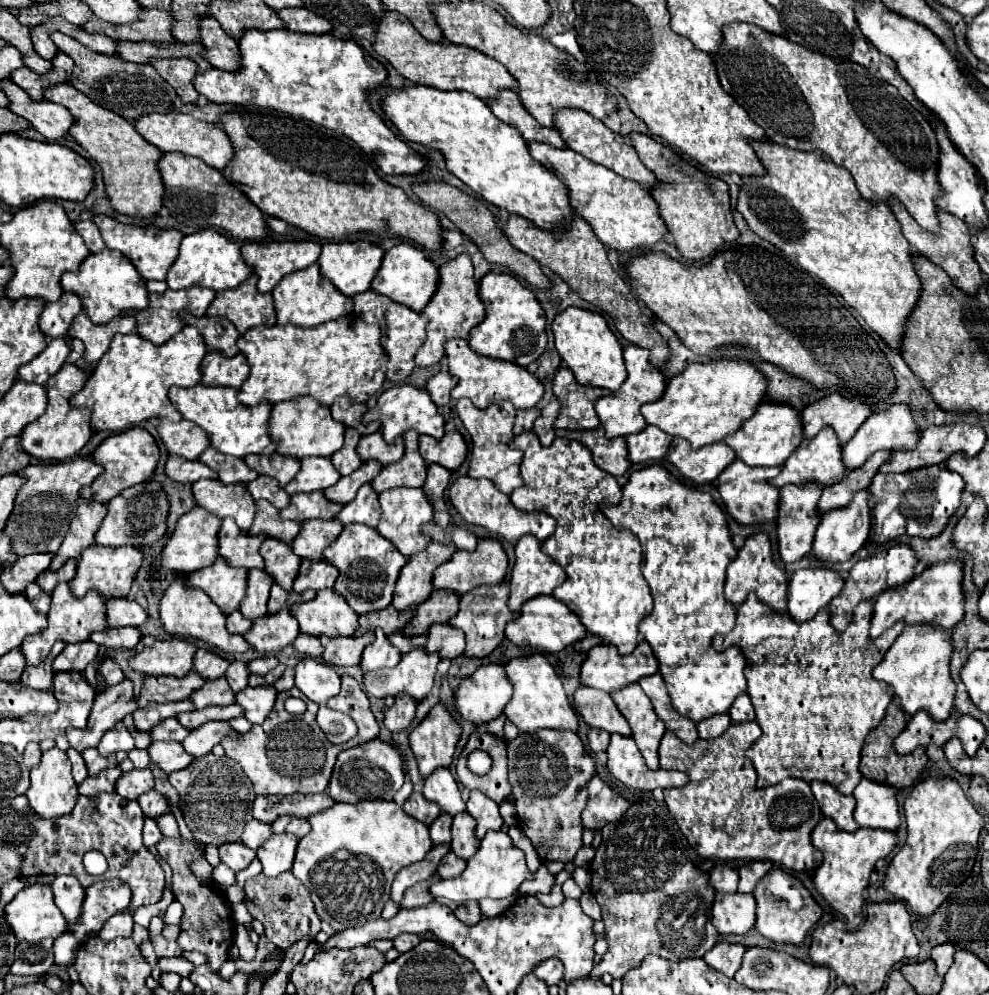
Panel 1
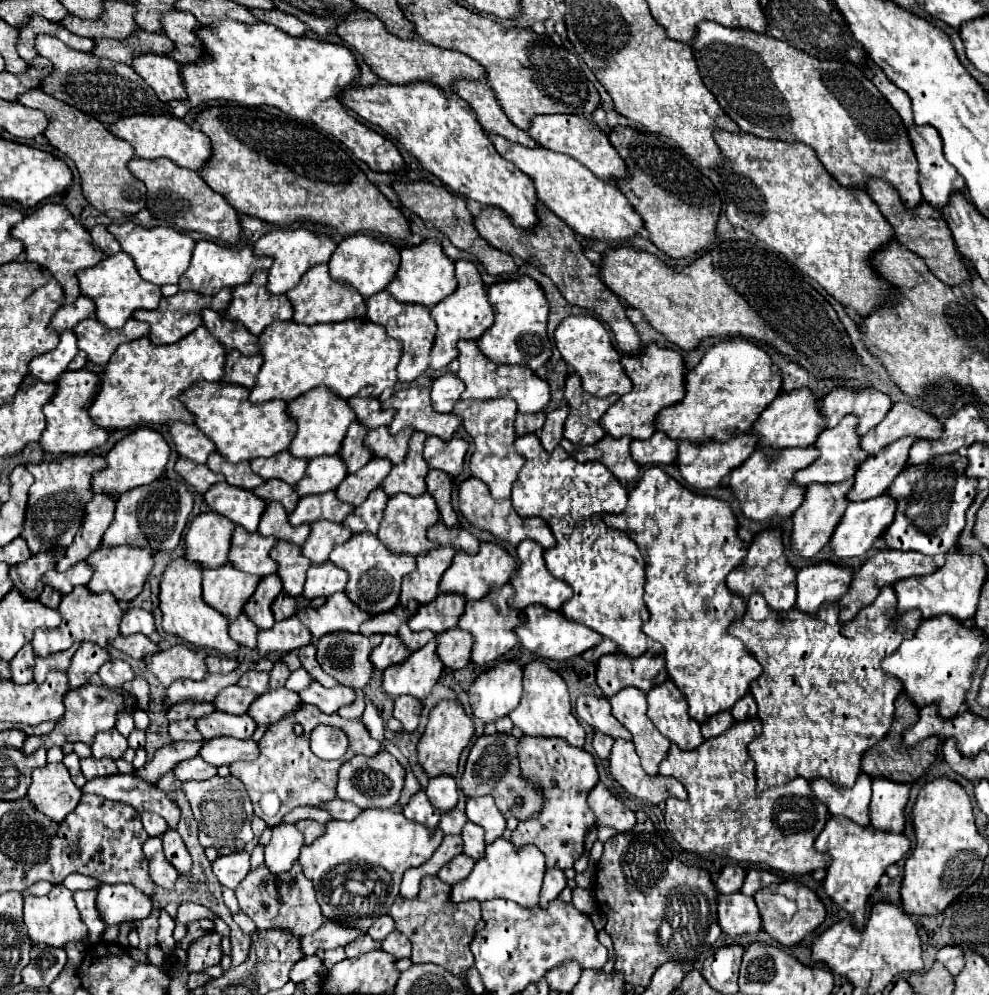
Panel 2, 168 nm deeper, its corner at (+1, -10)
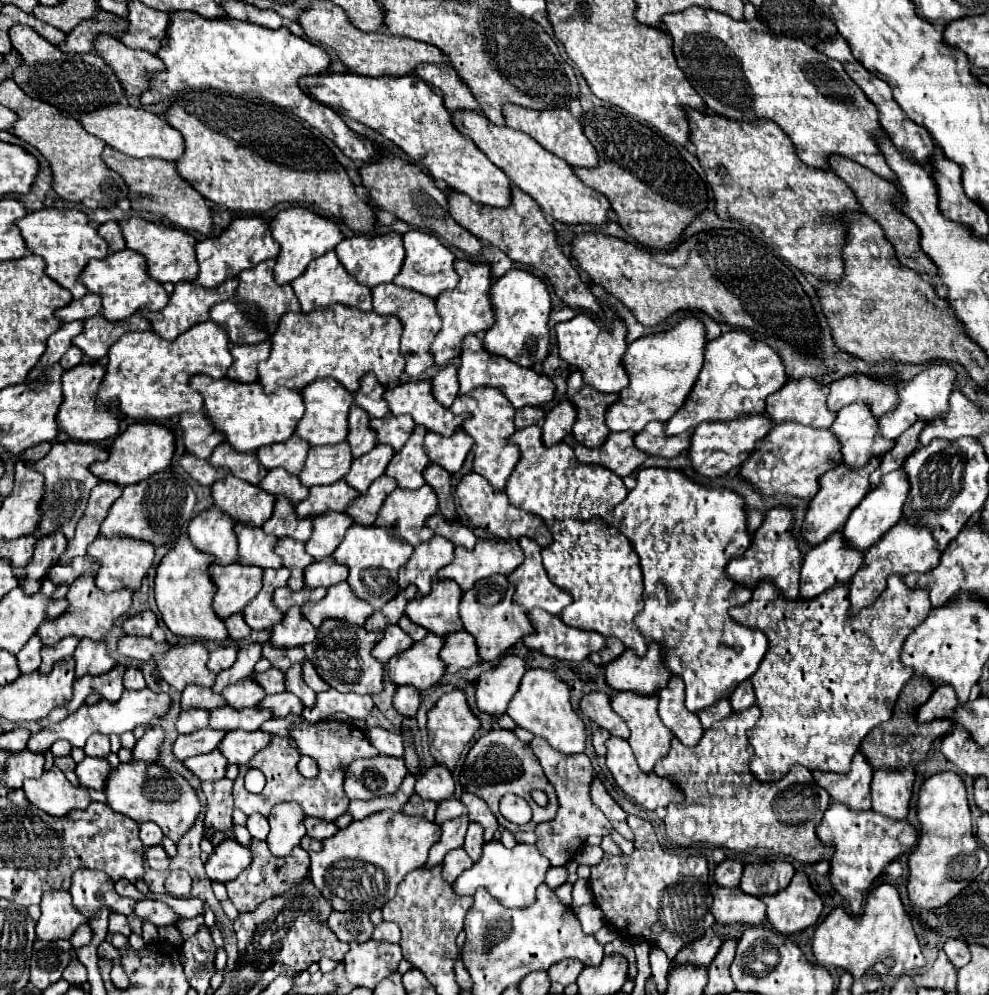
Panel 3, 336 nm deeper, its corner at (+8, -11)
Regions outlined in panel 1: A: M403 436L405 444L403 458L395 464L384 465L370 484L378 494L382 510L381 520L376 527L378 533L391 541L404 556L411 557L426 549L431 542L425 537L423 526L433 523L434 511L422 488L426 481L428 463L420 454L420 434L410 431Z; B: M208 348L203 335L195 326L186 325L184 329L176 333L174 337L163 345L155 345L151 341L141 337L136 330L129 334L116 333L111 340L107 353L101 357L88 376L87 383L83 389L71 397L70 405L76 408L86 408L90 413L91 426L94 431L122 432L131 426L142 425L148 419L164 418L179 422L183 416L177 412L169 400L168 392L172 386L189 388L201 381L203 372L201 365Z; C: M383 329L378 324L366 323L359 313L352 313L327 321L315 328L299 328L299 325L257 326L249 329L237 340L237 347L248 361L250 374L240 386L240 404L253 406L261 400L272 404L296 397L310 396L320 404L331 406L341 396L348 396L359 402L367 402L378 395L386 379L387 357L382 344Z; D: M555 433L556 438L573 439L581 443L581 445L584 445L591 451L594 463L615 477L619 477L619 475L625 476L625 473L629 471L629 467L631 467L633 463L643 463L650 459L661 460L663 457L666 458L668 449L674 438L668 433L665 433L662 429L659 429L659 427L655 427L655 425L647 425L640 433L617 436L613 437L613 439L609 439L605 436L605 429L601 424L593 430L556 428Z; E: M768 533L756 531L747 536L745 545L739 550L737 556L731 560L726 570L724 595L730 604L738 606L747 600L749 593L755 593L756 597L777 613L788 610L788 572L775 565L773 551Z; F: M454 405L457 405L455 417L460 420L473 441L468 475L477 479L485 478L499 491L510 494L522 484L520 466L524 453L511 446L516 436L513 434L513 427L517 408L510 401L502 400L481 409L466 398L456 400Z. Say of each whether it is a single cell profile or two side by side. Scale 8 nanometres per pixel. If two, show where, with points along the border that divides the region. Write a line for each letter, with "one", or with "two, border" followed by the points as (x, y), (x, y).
A: two, border (421, 488), (398, 486), (388, 488), (378, 494)
B: one
C: one
D: two, border (626, 436), (627, 455), (632, 463)
E: one
F: one

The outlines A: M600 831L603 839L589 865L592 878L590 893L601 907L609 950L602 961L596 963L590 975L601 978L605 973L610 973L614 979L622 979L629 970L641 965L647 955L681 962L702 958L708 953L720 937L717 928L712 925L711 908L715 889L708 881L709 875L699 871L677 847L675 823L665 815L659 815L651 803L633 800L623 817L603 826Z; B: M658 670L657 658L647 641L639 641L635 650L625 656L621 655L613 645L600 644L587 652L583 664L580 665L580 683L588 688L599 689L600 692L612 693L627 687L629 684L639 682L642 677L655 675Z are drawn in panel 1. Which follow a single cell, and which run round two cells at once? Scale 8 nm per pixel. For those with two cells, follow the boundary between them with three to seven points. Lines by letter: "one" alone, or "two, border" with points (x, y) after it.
A: one
B: one

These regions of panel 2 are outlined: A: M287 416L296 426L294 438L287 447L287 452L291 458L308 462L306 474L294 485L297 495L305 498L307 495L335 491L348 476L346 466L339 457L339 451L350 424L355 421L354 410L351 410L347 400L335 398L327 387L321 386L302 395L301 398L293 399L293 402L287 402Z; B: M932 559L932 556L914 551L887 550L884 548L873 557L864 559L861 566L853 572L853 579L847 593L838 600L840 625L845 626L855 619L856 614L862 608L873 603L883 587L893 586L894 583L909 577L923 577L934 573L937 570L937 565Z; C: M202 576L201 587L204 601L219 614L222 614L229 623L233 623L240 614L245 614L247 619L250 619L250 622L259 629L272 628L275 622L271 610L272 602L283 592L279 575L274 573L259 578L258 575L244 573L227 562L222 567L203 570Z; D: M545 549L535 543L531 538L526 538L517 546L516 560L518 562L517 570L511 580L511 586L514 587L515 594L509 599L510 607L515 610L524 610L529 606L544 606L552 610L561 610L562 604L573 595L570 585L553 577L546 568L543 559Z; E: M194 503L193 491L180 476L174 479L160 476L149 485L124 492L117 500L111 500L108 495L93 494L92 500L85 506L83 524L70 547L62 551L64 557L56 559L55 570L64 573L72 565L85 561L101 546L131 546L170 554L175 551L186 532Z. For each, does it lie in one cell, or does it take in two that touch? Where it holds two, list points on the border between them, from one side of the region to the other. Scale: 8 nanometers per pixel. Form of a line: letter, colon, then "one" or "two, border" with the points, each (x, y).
A: two, border (338, 454), (326, 454), (322, 457), (312, 458), (308, 462)
B: one
C: two, border (261, 578), (243, 605), (243, 613)
D: one
E: two, border (115, 500), (113, 517), (101, 537), (101, 545)

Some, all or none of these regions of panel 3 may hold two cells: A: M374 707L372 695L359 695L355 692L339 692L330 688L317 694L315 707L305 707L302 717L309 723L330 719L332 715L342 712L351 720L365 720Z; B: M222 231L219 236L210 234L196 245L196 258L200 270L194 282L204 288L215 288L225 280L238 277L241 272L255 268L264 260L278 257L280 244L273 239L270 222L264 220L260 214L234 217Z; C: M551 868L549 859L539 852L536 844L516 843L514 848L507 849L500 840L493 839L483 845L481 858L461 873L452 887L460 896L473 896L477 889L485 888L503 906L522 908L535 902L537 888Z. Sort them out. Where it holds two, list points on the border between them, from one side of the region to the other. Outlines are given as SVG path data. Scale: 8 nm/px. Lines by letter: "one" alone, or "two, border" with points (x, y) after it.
A: one
B: one
C: one

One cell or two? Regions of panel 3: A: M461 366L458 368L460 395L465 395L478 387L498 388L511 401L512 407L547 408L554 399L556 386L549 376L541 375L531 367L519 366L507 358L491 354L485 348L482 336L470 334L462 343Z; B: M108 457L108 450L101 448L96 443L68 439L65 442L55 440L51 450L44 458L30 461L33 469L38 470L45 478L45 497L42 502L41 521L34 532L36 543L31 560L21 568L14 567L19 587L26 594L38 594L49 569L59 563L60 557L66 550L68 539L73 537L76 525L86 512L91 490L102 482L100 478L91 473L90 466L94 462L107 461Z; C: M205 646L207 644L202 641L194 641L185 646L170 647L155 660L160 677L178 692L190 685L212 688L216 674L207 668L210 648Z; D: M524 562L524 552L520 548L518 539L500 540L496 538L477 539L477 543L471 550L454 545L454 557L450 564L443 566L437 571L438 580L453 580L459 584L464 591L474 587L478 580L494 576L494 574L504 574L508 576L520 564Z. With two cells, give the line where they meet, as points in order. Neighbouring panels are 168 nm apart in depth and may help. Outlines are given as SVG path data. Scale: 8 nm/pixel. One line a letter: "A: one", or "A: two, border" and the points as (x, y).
A: one
B: two, border (68, 538), (60, 530), (53, 530), (36, 539)
C: one
D: one

